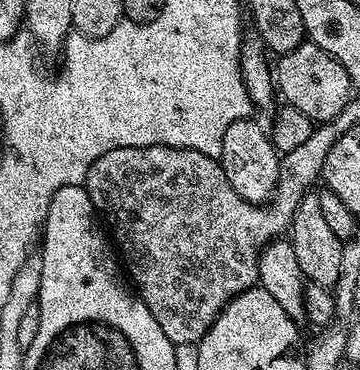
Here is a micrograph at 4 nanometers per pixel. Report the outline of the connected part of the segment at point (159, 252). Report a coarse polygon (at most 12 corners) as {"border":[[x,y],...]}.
{"border":[[327,122],[265,204],[216,157],[118,148],[85,181],[169,342],[258,285],[320,183]]}

